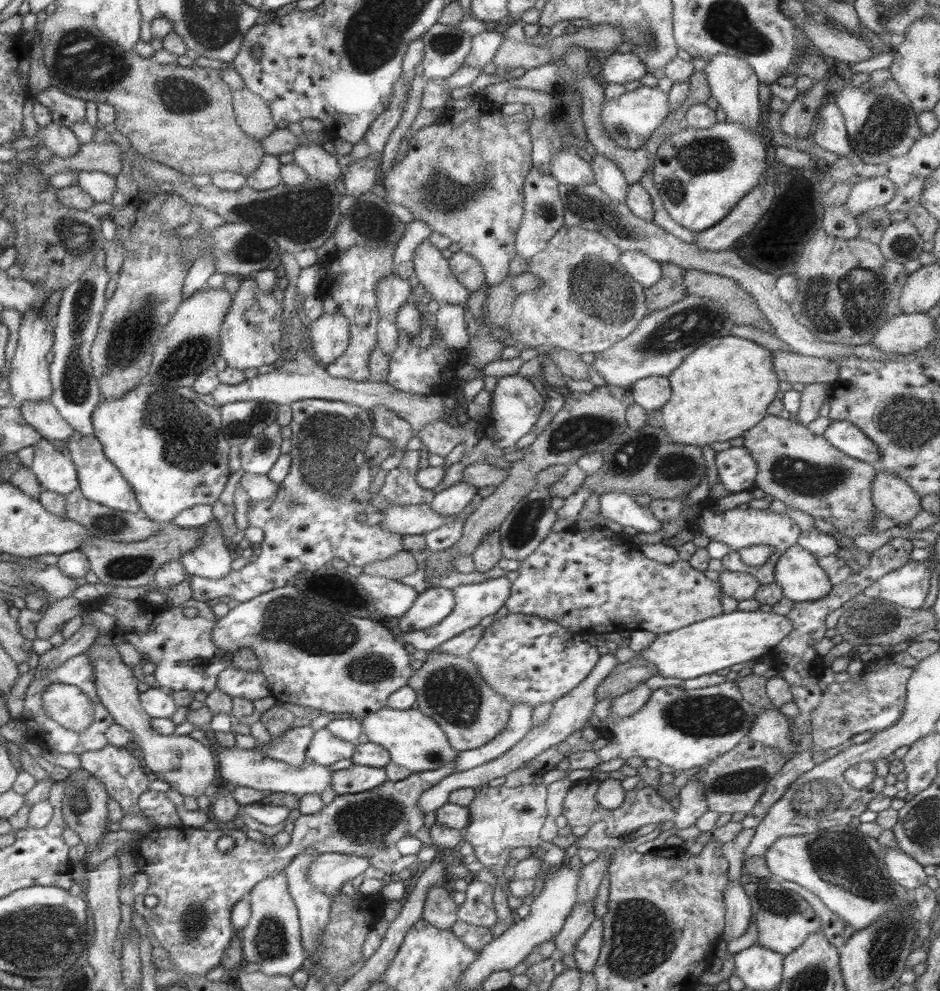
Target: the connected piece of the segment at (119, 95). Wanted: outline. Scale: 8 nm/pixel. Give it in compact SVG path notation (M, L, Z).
M49 9L40 17L40 23L43 62L52 85L73 98L79 96L95 103L110 104L115 111L111 129L125 136L138 154L189 176L231 171L246 177L257 168L264 155L262 146L237 126L232 91L223 83L217 70L196 65L157 64L149 58L141 58L134 48L125 52L95 27L93 16L81 16L71 10L52 14Z

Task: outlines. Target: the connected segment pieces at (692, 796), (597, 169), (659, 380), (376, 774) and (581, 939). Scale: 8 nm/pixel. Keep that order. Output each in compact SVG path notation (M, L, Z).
M692 778L679 790L679 807L673 820L676 830L695 824L696 819L707 811L707 802L703 796L703 786Z
M596 152L590 165L594 174L594 182L611 200L624 202L628 189L627 181L621 169L603 154Z
M649 376L637 379L630 387L633 403L645 411L661 409L671 397L670 382L666 377Z
M351 764L345 770L333 771L331 774L331 790L335 794L353 794L365 792L387 780L383 768L369 768Z
M596 918L581 936L577 937L572 950L576 968L582 973L592 972L602 945L602 920Z

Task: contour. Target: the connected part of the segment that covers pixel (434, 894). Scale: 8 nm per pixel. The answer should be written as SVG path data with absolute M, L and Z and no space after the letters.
M438 884L435 887L431 887L426 894L422 919L435 928L448 930L458 919L456 915L457 909L458 906L453 903L449 892L443 890Z

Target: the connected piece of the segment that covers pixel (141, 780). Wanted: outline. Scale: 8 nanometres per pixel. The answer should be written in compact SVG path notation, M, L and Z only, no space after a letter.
M107 743L104 748L99 748L99 750L81 752L78 762L79 768L87 771L103 785L109 798L119 804L123 814L141 814L138 799L141 793L148 790L147 771L138 755L132 753L131 747L117 748Z

